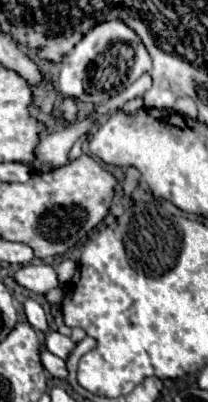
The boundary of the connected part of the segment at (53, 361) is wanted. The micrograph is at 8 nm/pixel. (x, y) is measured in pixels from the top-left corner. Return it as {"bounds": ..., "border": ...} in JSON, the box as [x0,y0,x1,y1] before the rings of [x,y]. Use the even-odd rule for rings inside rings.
{"bounds":[42,350,68,378],"border":[[[46,350],[46,352],[42,352],[42,364],[44,364],[44,368],[46,368],[52,376],[56,376],[56,378],[66,378],[66,376],[68,376],[66,362],[64,362],[62,358],[58,358],[58,356],[50,354],[48,350]]]}

